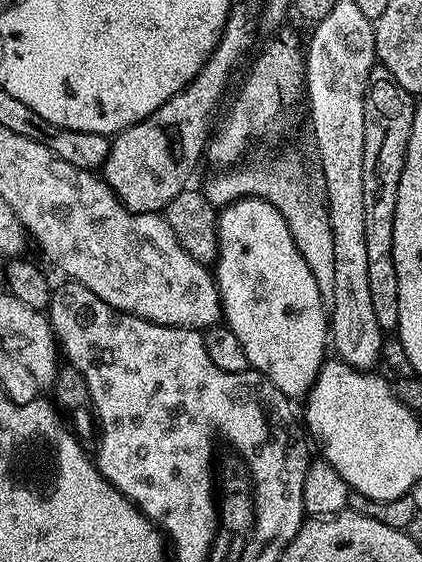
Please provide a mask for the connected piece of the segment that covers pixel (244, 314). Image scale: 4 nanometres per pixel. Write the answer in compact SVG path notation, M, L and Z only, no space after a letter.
M243 197L219 210L216 238L220 250L214 262L214 276L220 292L223 324L238 335L242 347L246 347L248 364L255 372L268 377L289 399L303 398L324 366L324 348L327 350L330 345L330 317L326 312L326 298L318 291L318 283L314 283L314 271L306 267L306 259L298 251L286 219L282 219L269 201Z

